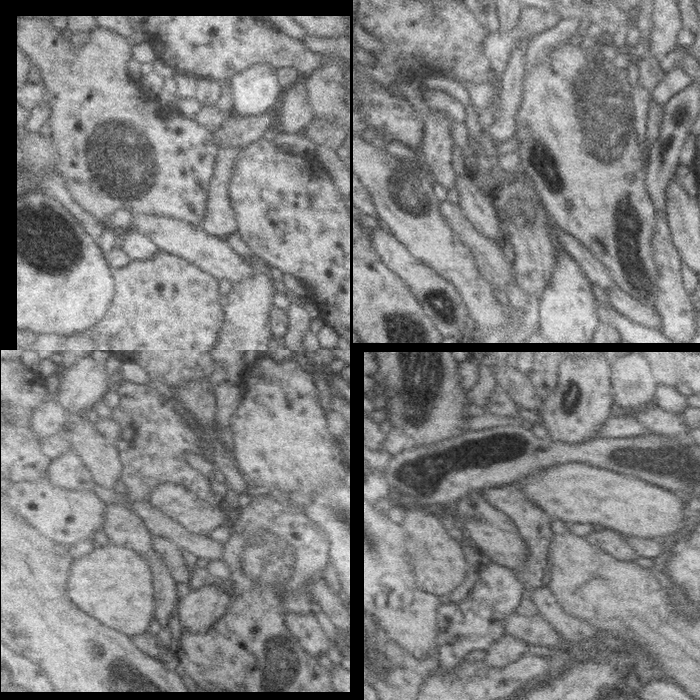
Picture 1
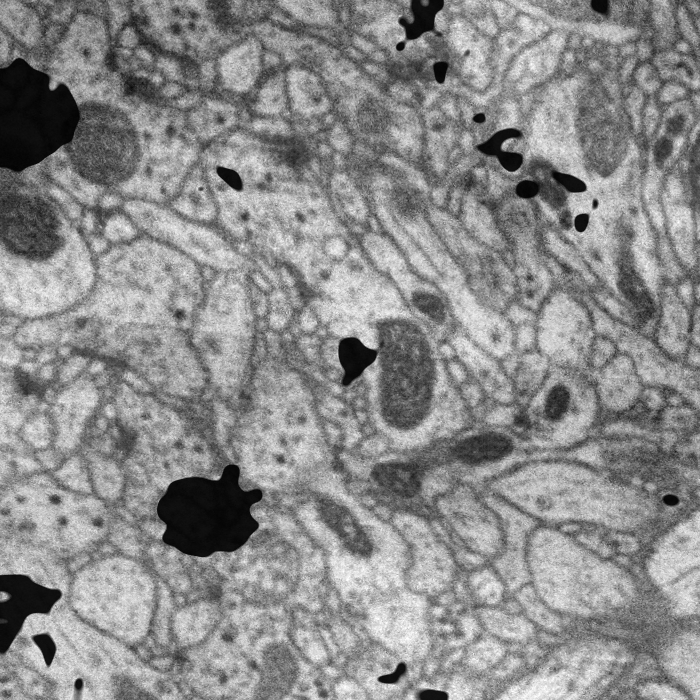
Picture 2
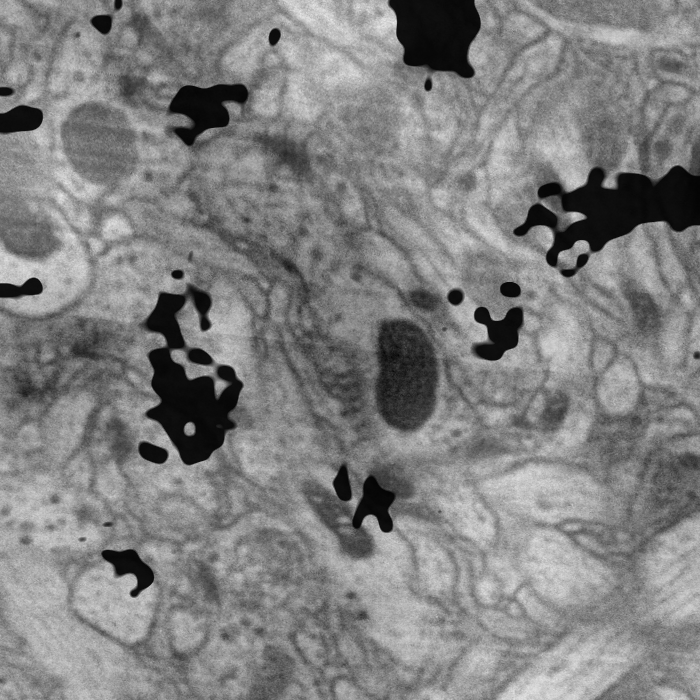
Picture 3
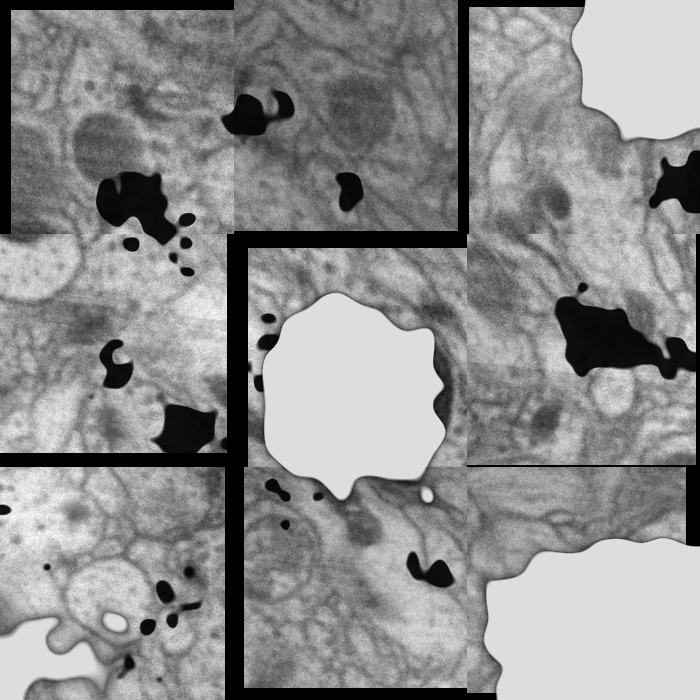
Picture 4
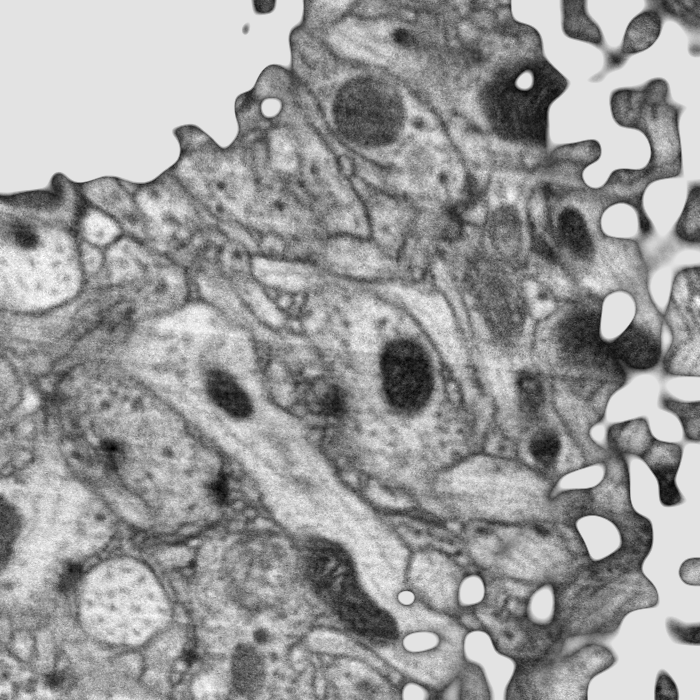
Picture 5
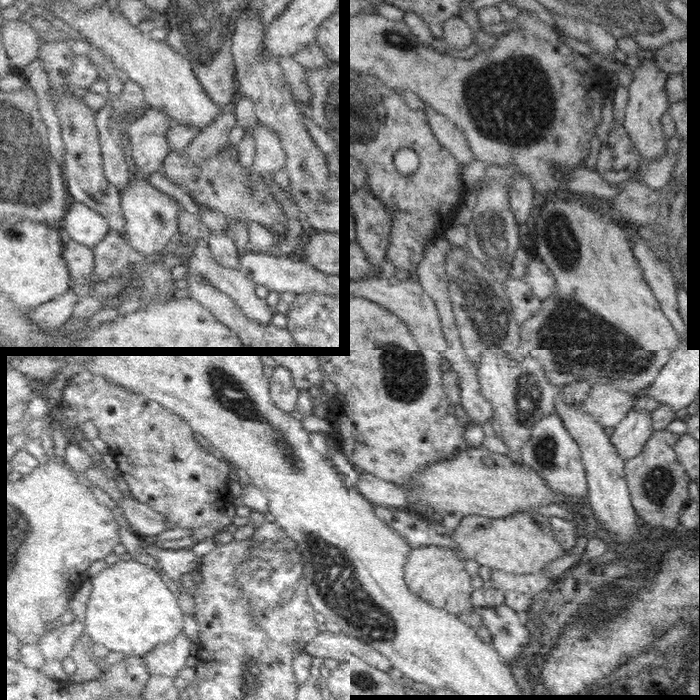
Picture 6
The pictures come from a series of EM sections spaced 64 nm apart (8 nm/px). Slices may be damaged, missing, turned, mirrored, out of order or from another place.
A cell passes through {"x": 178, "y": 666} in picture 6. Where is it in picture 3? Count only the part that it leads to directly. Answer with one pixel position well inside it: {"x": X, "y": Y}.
{"x": 189, "y": 627}

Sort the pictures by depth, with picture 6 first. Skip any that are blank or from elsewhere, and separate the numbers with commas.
6, 5, 4, 3, 2, 1

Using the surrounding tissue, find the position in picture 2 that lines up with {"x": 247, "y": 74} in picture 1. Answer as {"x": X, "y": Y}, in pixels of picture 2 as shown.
{"x": 230, "y": 59}

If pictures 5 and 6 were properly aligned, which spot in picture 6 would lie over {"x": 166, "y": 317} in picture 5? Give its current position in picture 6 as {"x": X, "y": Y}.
{"x": 154, "y": 313}

